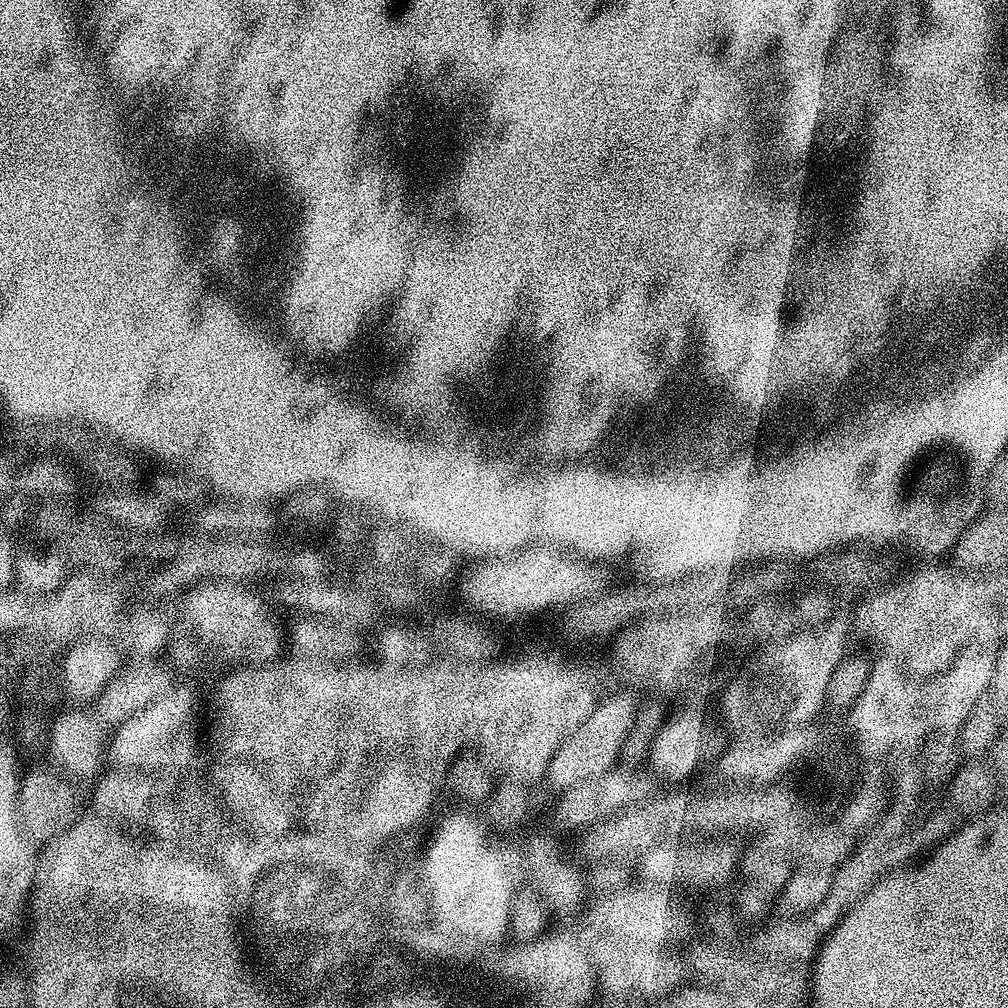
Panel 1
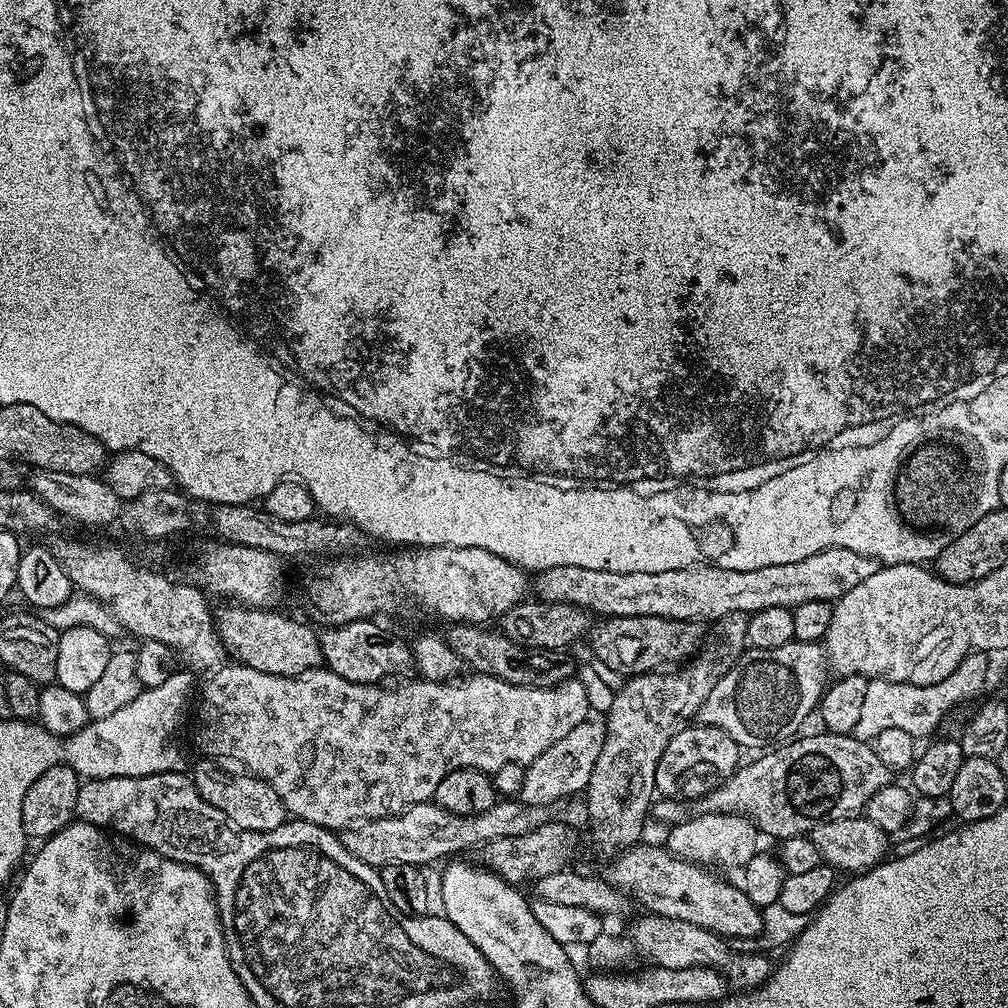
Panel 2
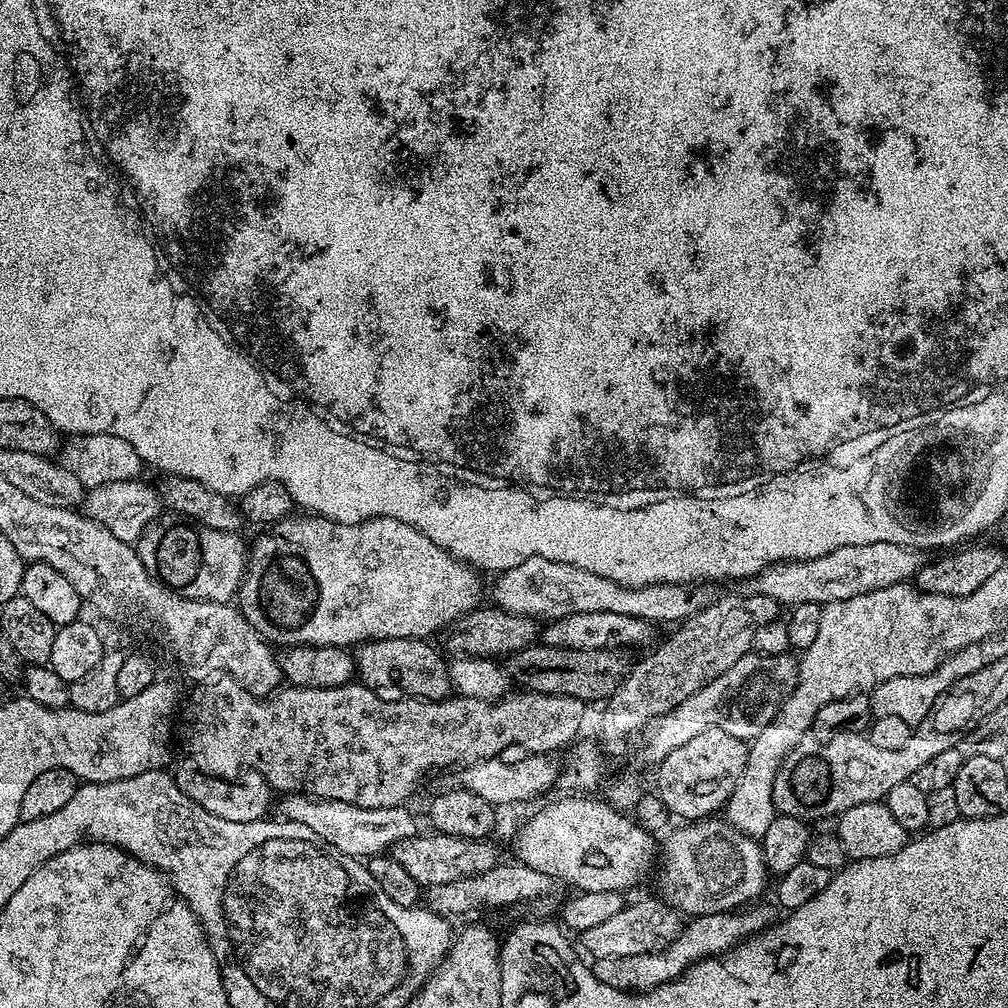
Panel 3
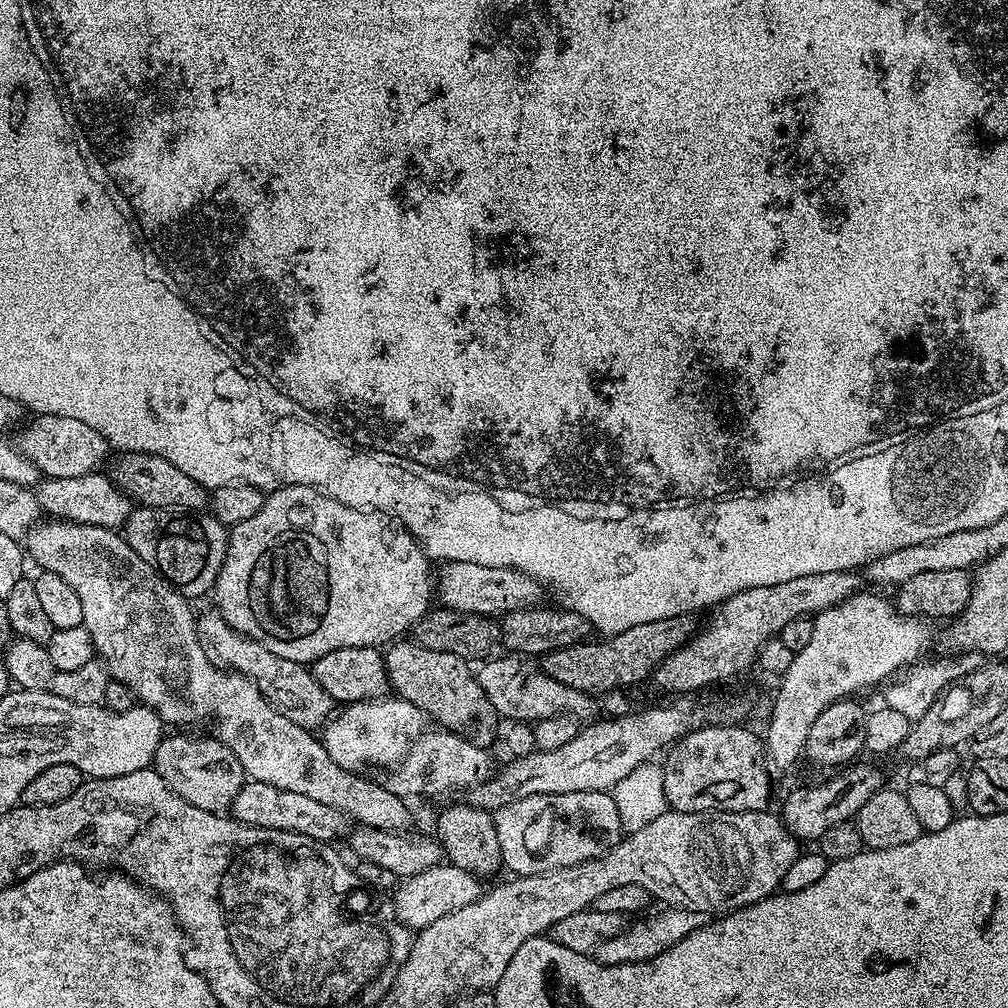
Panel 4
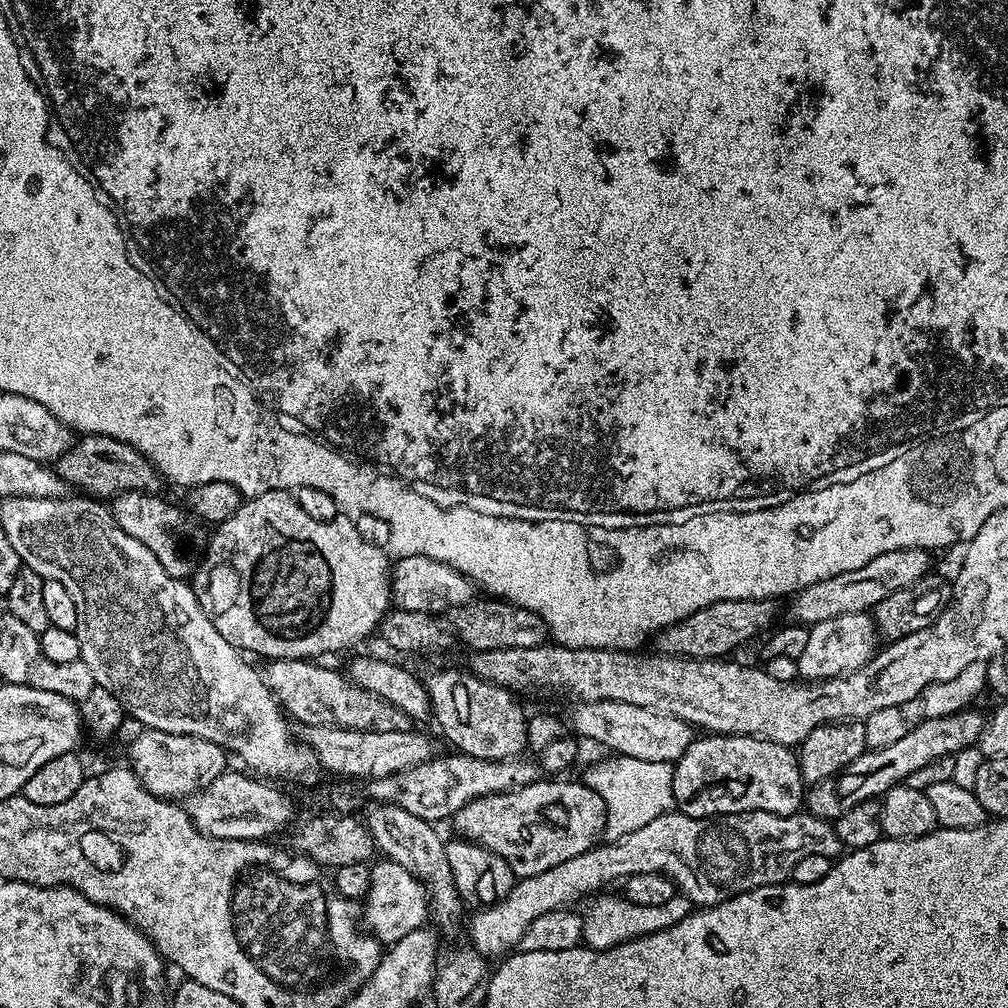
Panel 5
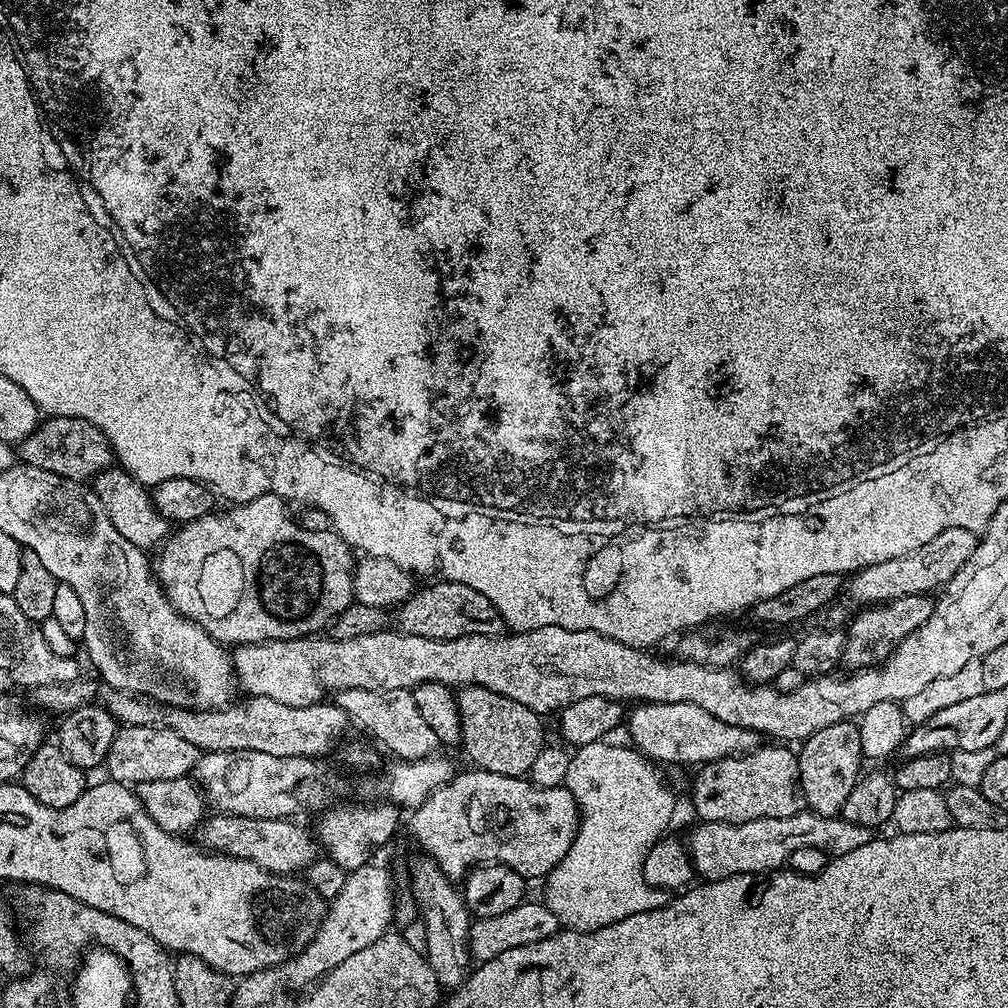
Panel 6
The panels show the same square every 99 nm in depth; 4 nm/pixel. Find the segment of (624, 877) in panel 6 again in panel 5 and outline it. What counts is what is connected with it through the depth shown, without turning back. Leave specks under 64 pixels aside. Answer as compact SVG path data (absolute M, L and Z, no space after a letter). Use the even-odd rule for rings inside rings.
M617 754L609 755L609 760L600 760L585 776L583 783L598 794L604 803L603 835L615 838L654 822L663 812L673 811L672 787L674 786L673 765L666 761L646 762L638 758ZM596 894L583 905L584 939L587 947L595 948L598 952L605 952L607 948L613 948L619 944L630 942L639 936L649 936L658 930L666 930L674 926L674 922L680 922L694 910L694 905L687 896L674 895L666 898L662 906L638 906L634 902L624 899L623 895L604 896L608 894Z

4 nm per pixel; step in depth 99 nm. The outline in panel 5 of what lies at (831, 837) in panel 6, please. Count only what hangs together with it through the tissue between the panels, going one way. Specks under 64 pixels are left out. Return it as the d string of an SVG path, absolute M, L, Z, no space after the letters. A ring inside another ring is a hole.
M679 810L663 812L658 818L654 818L654 822L646 822L646 826L638 826L638 830L630 834L622 834L607 842L597 843L590 850L578 854L578 858L558 862L558 866L550 866L550 870L542 870L542 874L517 879L516 885L512 887L510 894L506 894L506 898L502 898L502 902L471 913L473 916L468 924L468 936L472 940L469 941L471 947L485 958L503 957L519 945L522 934L526 934L534 918L575 905L572 904L575 900L583 901L607 889L604 888L607 884L612 884L615 880L623 881L630 876L659 872L661 876L667 876L676 885L679 895L687 896L693 905L707 906L720 904L730 896L737 896L755 888L783 884L791 877L794 866L802 862L802 858L810 858L810 854L836 858L845 848L836 833L835 823L807 814L779 816L769 812L739 812L725 816L694 818Z

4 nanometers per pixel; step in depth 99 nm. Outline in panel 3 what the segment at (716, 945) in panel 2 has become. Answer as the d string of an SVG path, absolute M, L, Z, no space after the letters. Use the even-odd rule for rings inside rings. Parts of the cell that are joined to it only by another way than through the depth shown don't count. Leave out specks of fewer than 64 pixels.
M663 899L656 900L636 900L625 903L614 918L606 918L606 922L598 922L598 926L590 926L590 930L579 933L579 947L589 952L592 960L609 960L610 958L626 958L627 956L637 956L647 952L663 952L671 945L672 941L677 940L682 931L682 916L671 904L664 903Z

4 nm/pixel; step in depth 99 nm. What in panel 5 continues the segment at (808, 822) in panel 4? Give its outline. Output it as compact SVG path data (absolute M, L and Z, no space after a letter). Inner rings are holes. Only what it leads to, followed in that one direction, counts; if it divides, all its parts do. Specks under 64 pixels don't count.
M963 710L913 724L906 734L902 734L899 742L864 751L861 756L854 758L854 762L850 762L850 766L843 768L839 776L818 782L807 789L807 815L835 822L851 807L883 797L885 792L889 792L897 784L905 783L908 776L921 766L926 766L926 762L934 762L934 758L939 756L954 756L964 748L973 747L984 732L986 716L985 713L972 711Z

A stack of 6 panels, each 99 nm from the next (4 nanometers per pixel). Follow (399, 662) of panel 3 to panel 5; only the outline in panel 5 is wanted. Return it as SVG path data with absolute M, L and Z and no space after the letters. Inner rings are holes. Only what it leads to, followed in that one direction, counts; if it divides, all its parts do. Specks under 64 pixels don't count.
M440 668L426 680L431 719L440 732L453 744L457 753L483 760L511 760L528 748L529 717L520 709L515 695L484 680L470 670Z

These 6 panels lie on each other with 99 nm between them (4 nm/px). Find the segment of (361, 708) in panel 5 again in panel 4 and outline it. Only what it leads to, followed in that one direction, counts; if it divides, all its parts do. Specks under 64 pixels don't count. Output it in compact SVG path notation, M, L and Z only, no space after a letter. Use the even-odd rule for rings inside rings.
M209 610L197 619L196 633L202 642L202 650L206 650L206 658L210 658L215 668L250 678L262 695L282 714L286 714L286 718L290 718L290 722L309 730L323 729L328 723L334 712L334 701L315 680L311 667L270 654L266 646L230 627L215 610Z

